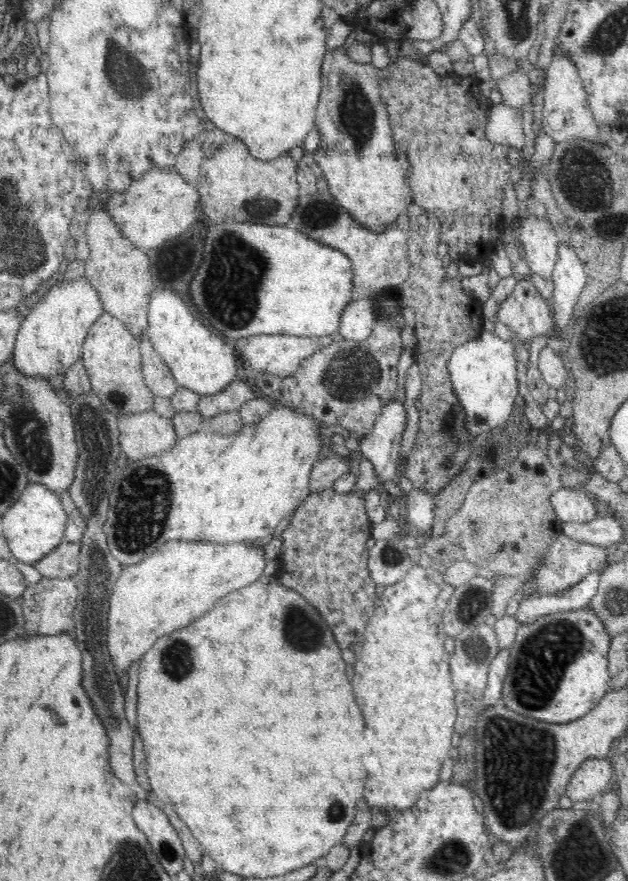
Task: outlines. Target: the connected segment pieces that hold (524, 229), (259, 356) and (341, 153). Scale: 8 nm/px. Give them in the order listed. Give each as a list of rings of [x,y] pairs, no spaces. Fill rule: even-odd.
[[[528,216],[520,220],[520,249],[533,273],[550,276],[557,259],[558,237],[547,218]]]
[[[254,335],[245,338],[236,351],[247,368],[284,378],[294,374],[316,349],[311,337]]]
[[[344,48],[340,50],[334,50],[334,52],[326,51],[326,58],[324,58],[321,64],[321,81],[322,88],[319,94],[318,108],[316,108],[316,128],[320,132],[320,146],[316,148],[314,152],[314,160],[317,162],[317,166],[322,170],[323,178],[328,185],[328,190],[337,203],[356,221],[358,224],[362,224],[364,228],[367,228],[370,232],[380,234],[384,230],[388,230],[390,224],[396,223],[396,218],[406,210],[408,204],[411,202],[411,190],[407,184],[408,173],[402,169],[400,162],[396,158],[397,147],[392,138],[392,127],[388,122],[388,116],[385,106],[381,102],[381,92],[379,89],[379,81],[377,78],[377,69],[369,62],[368,64],[359,64],[356,61],[352,61],[352,58],[348,55],[348,52]]]

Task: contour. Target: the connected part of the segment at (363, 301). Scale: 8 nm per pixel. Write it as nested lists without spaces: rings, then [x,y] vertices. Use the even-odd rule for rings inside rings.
[[[374,297],[354,298],[340,315],[338,331],[344,339],[363,341],[371,335],[377,319]]]

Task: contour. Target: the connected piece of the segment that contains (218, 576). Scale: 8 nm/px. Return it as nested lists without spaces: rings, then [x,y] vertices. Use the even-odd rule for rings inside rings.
[[[188,540],[168,541],[140,562],[123,566],[119,576],[114,579],[115,585],[107,610],[107,648],[114,670],[118,673],[126,672],[130,664],[140,660],[158,638],[189,625],[194,618],[208,612],[217,600],[254,583],[262,576],[265,566],[263,547],[254,547],[254,542],[210,544],[210,542],[188,542]]]

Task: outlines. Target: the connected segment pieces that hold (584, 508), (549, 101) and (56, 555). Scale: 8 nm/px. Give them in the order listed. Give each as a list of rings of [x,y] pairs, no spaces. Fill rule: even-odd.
[[[582,488],[560,489],[550,496],[550,504],[560,523],[587,523],[596,518],[592,497]]]
[[[554,52],[552,62],[547,68],[543,99],[542,128],[556,143],[581,138],[596,144],[607,144],[608,140],[598,132],[599,125],[589,107],[582,79],[568,55]]]
[[[63,540],[42,560],[33,564],[43,577],[74,578],[79,569],[80,543]]]

